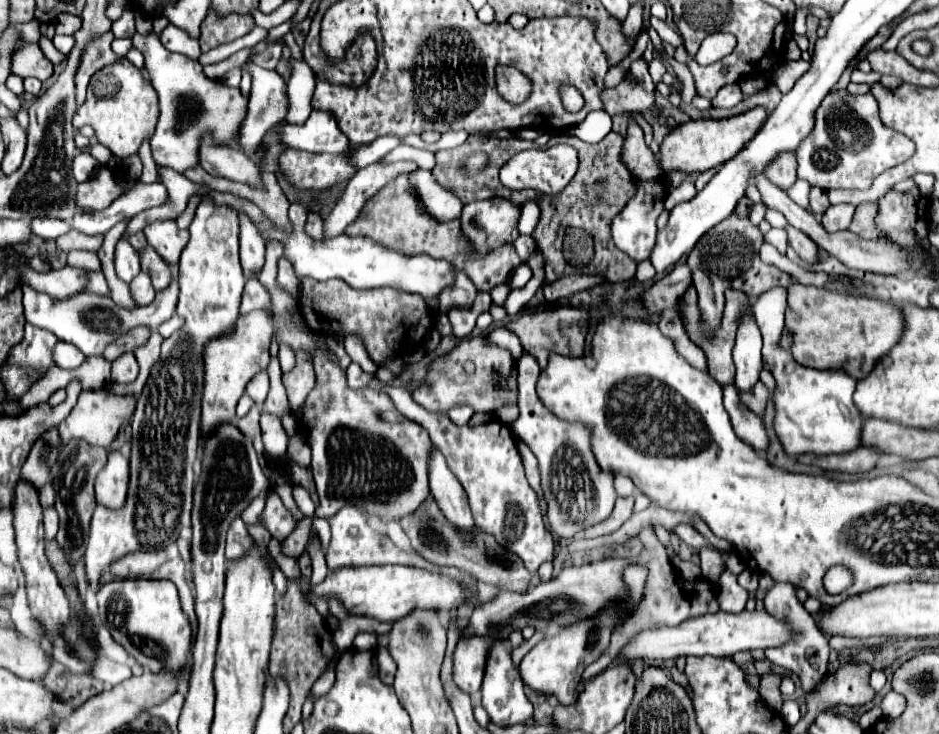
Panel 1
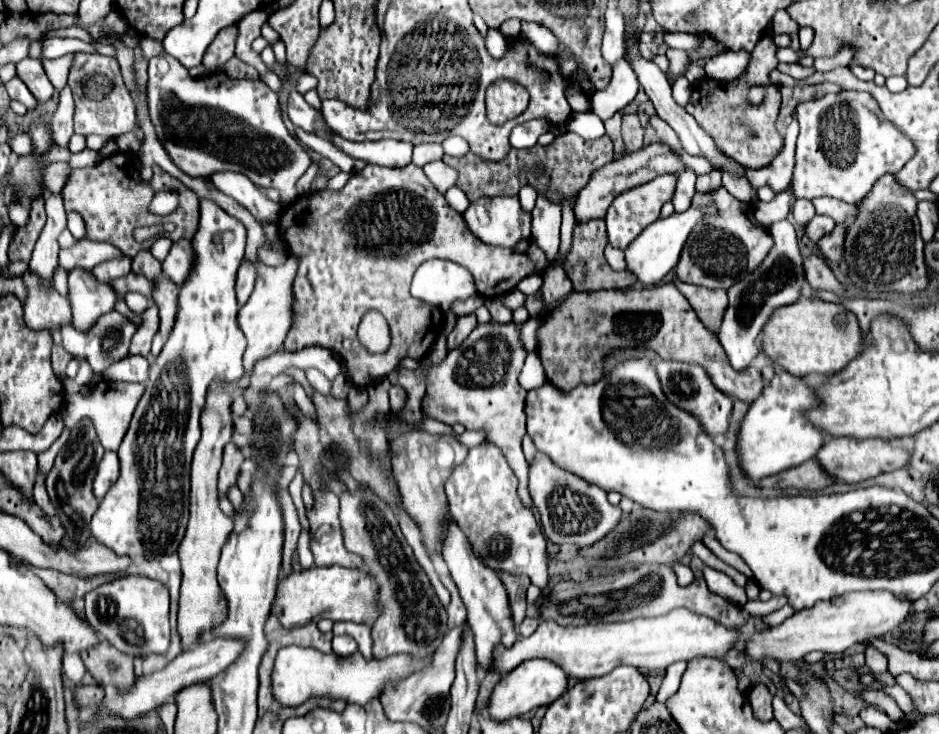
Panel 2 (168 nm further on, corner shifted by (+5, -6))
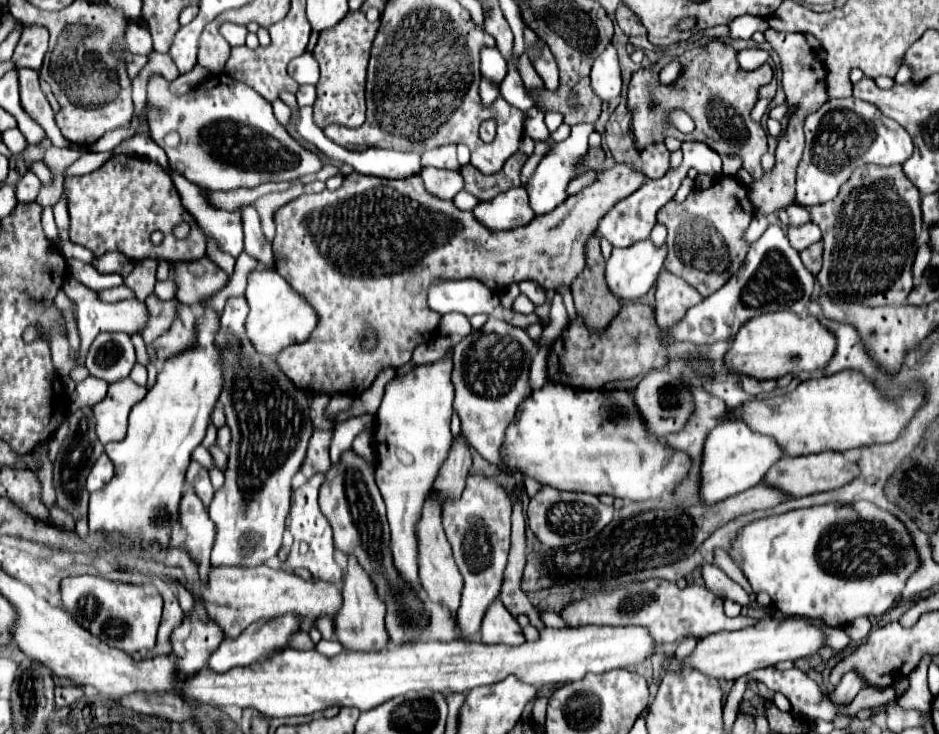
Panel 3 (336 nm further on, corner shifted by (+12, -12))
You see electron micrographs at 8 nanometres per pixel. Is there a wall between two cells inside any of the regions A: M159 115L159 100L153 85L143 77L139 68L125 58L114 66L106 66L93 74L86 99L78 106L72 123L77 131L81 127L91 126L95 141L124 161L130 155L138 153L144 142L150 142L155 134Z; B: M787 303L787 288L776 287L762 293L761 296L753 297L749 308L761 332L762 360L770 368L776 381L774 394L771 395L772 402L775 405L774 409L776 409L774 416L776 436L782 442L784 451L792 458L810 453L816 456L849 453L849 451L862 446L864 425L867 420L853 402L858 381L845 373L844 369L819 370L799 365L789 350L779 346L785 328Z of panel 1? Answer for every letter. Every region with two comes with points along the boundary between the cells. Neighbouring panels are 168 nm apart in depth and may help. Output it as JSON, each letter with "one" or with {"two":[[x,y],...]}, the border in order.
{"A":"one","B":"one"}

